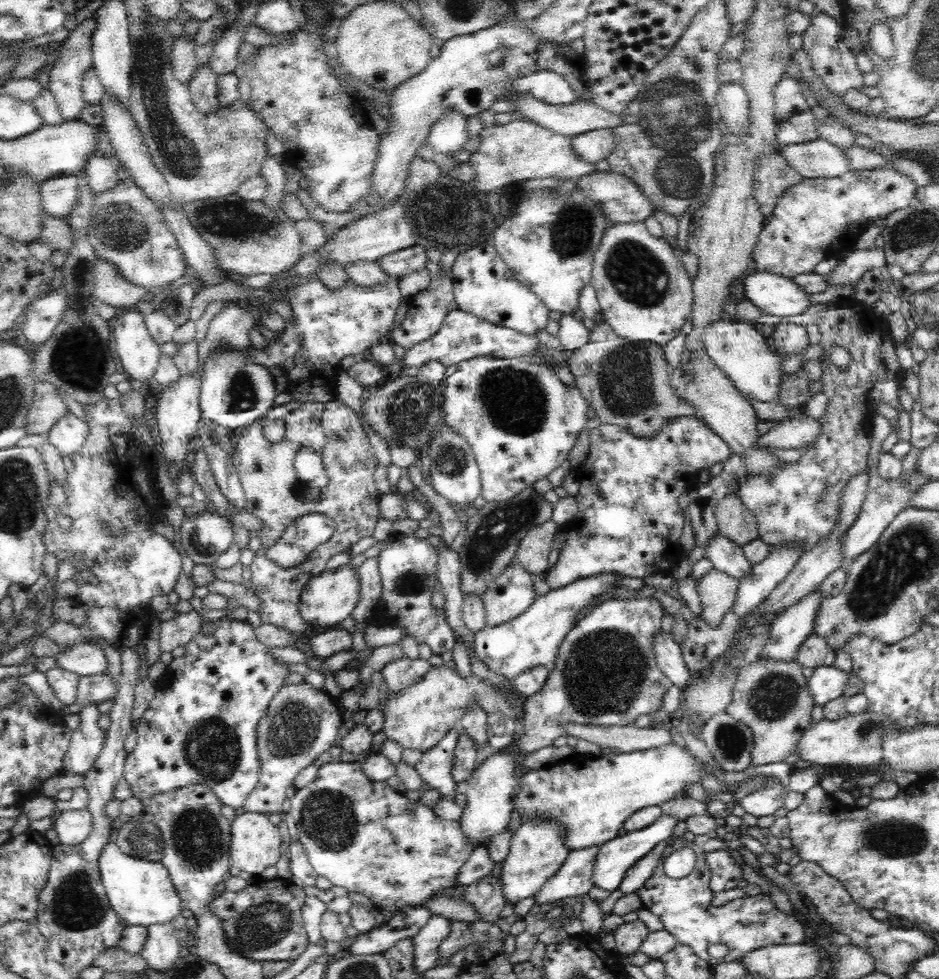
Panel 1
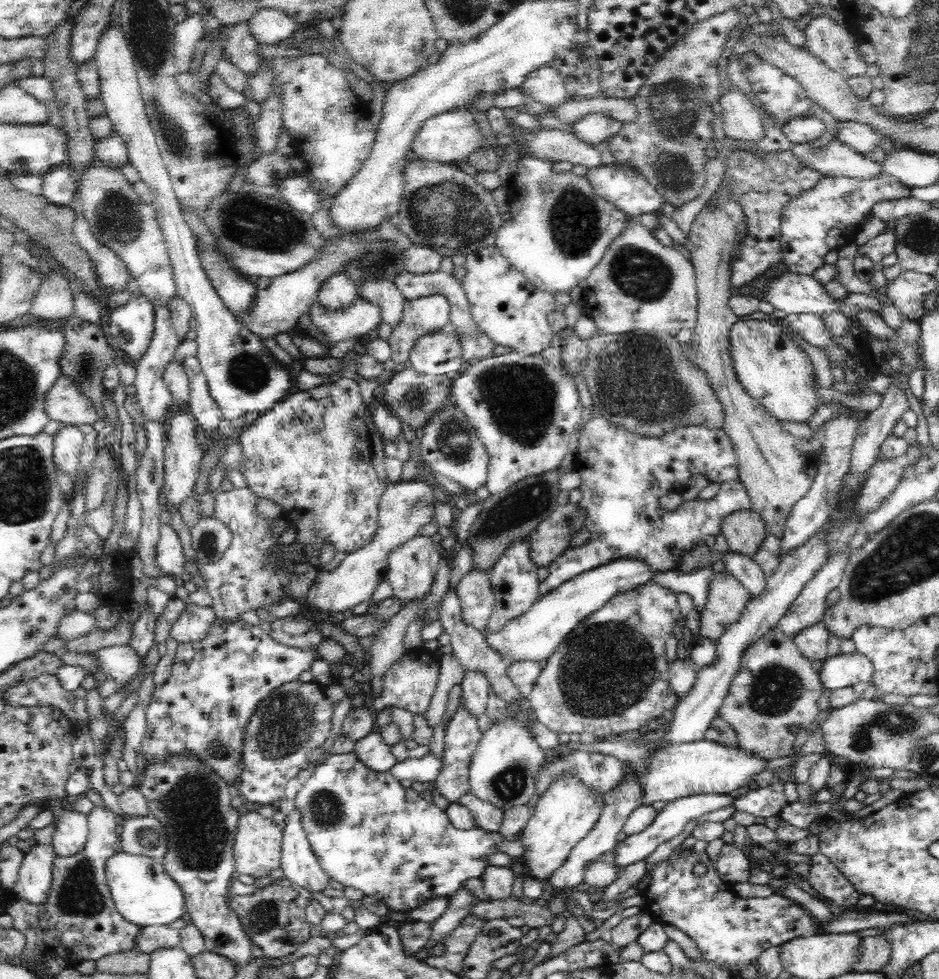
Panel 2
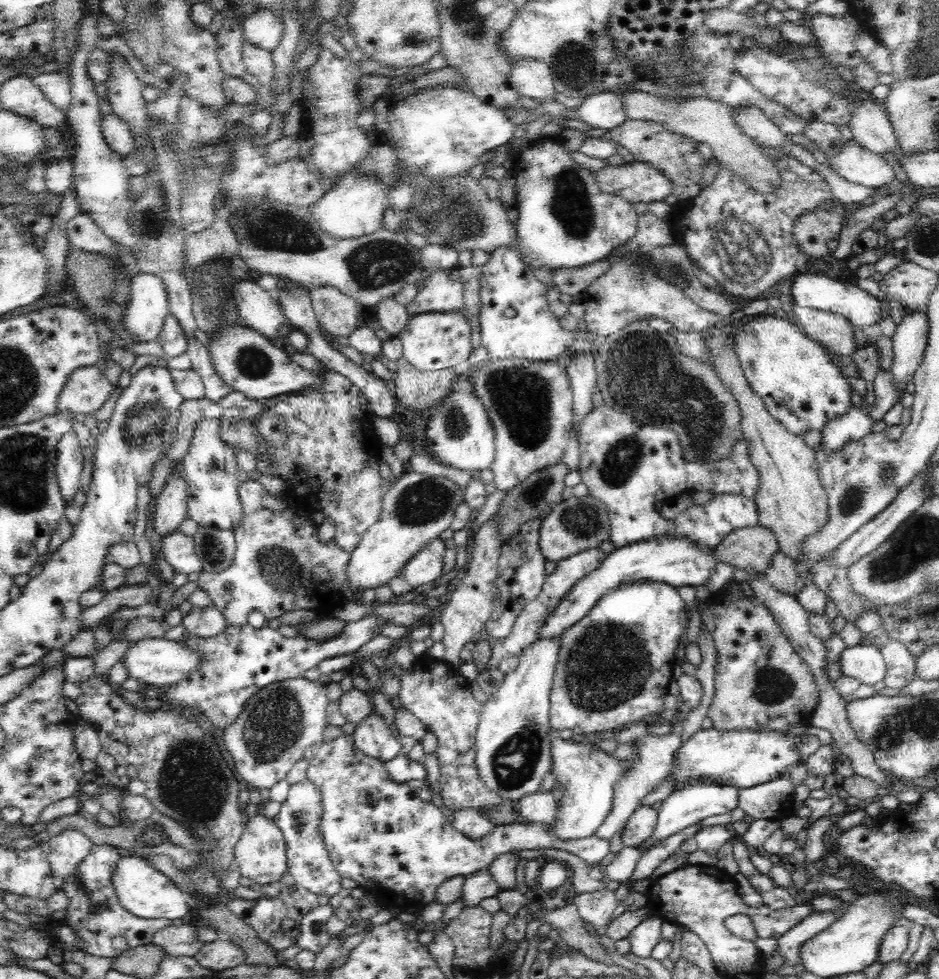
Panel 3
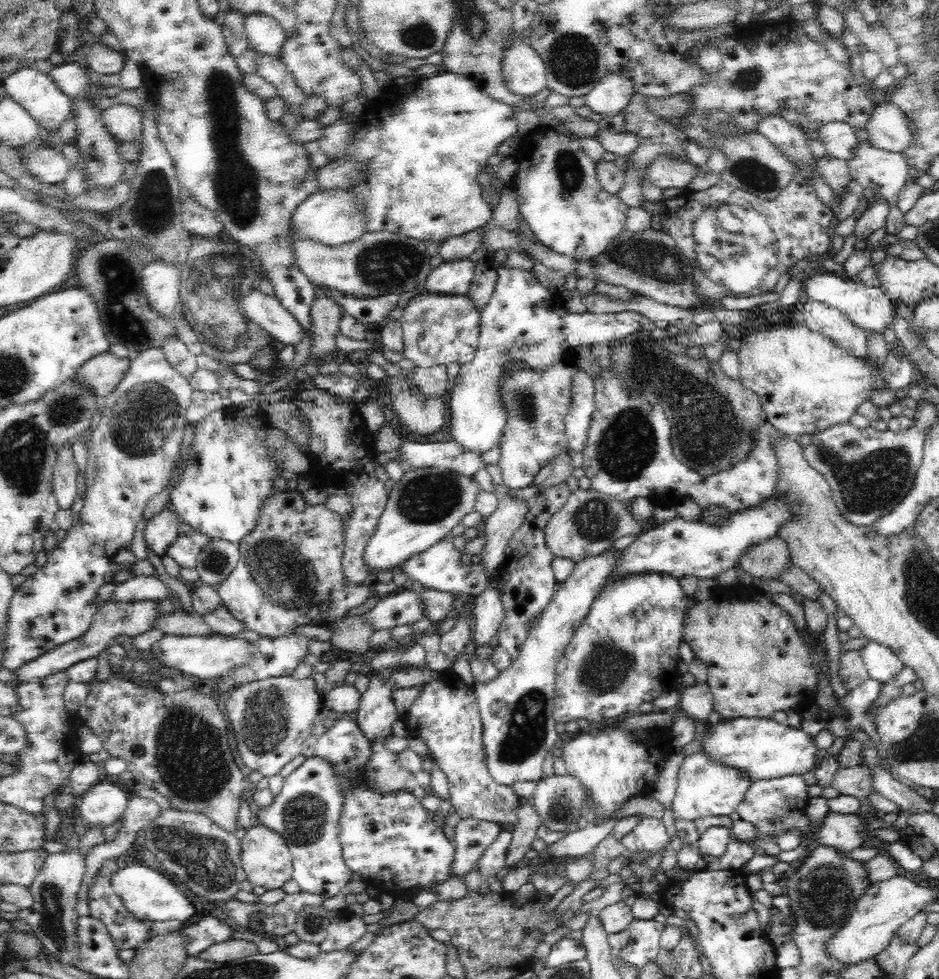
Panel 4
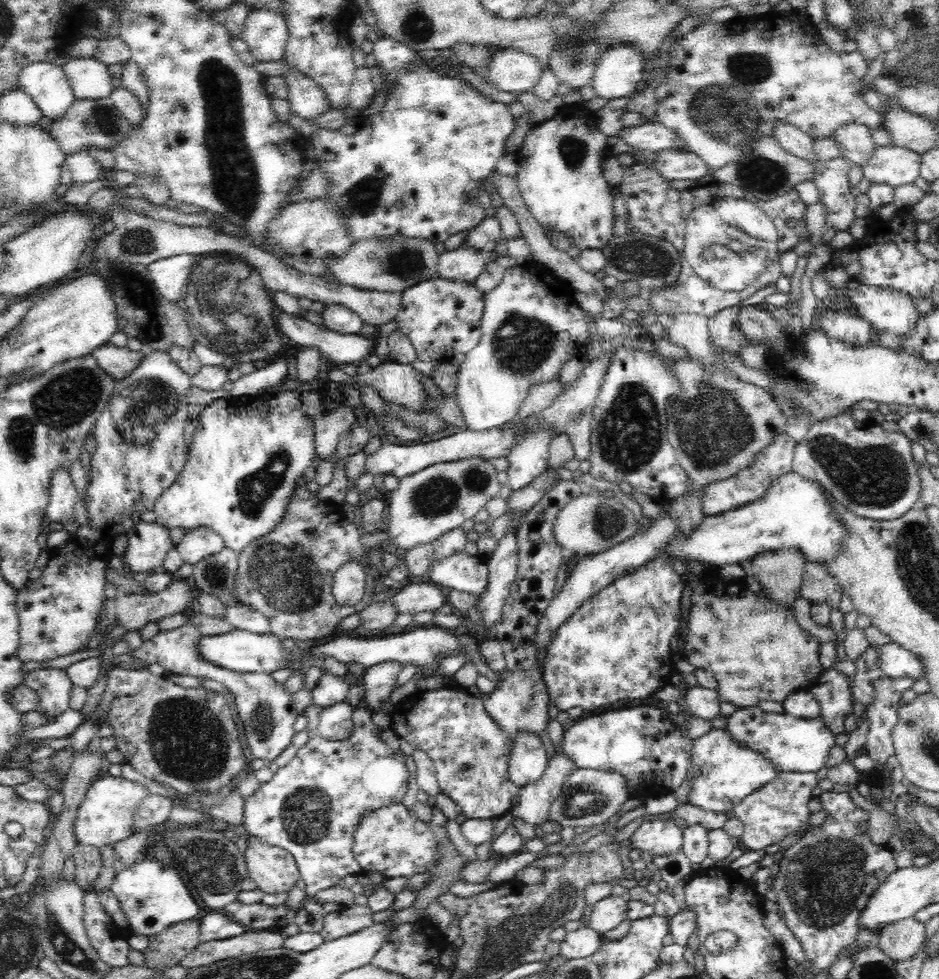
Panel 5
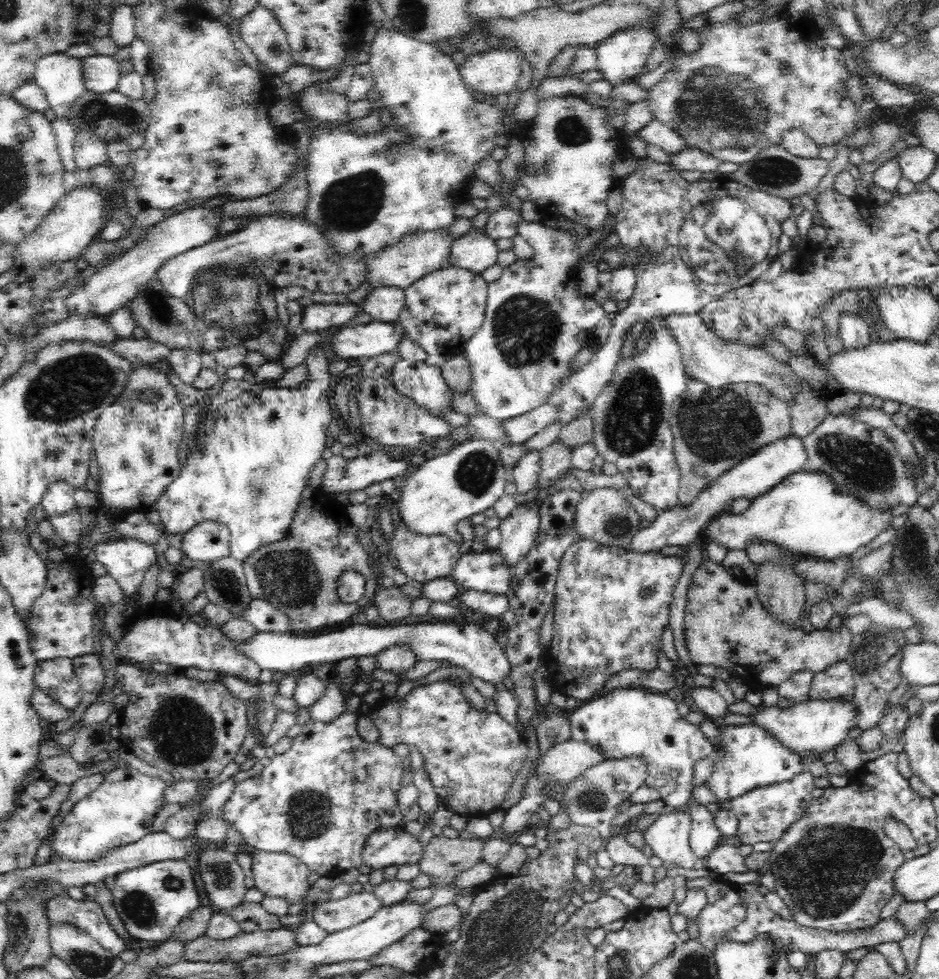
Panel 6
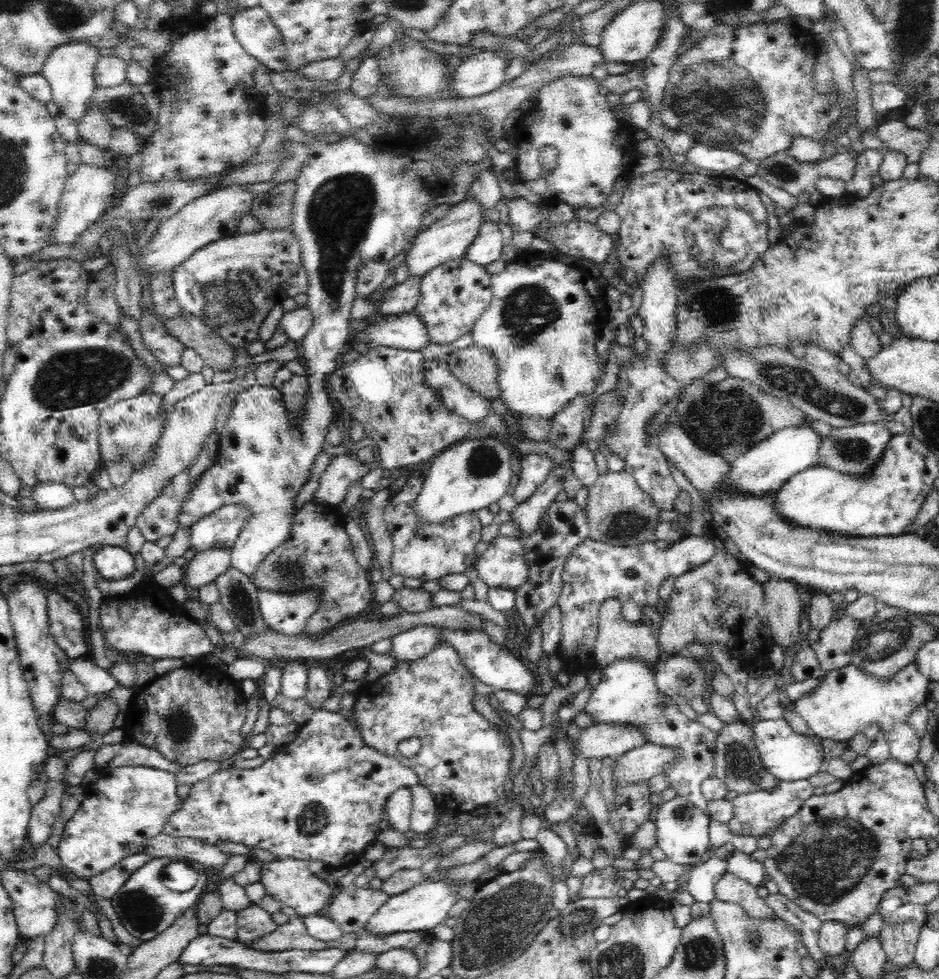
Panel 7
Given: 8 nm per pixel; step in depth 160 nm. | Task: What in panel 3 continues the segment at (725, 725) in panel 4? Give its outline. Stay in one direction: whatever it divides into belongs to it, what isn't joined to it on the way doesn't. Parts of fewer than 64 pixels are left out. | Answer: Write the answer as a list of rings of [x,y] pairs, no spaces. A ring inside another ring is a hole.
[[[713,726],[692,734],[674,754],[672,760],[674,791],[688,785],[692,779],[710,778],[722,785],[734,785],[739,789],[752,788],[757,784],[782,777],[782,772],[792,764],[799,764],[799,748],[794,745],[794,734],[754,729],[721,731]]]

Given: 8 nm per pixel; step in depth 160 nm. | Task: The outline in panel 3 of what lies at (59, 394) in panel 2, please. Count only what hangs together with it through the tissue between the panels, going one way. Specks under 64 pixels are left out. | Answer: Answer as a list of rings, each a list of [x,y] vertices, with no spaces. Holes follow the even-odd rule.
[[[95,364],[77,368],[68,376],[58,396],[56,408],[82,416],[92,414],[110,398],[115,387]]]

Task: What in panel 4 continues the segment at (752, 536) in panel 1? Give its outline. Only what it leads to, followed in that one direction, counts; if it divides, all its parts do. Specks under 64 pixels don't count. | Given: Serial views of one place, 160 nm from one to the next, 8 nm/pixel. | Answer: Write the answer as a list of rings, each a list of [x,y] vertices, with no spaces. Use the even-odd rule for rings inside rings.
[[[776,536],[764,543],[752,546],[739,559],[739,566],[747,574],[759,579],[778,579],[792,566],[788,544]]]

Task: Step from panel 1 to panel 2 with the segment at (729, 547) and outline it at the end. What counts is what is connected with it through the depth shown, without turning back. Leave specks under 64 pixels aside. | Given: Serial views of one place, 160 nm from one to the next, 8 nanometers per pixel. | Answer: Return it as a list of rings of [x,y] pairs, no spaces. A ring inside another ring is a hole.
[[[732,553],[716,555],[726,565],[726,573],[735,578],[750,592],[752,597],[760,597],[767,586],[767,576],[752,557]]]

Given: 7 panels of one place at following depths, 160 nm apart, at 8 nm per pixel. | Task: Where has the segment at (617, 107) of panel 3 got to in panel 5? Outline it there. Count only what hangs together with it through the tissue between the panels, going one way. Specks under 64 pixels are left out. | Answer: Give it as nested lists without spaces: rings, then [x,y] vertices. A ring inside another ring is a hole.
[[[619,44],[600,55],[591,86],[600,98],[630,96],[642,87],[645,58],[638,46]]]

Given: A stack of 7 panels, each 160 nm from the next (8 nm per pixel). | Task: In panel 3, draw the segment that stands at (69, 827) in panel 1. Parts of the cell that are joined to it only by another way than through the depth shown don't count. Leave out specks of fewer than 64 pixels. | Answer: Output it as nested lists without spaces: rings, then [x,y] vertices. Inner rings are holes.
[[[63,830],[48,841],[52,876],[58,880],[58,888],[68,876],[72,876],[78,864],[90,854],[93,842],[81,830]]]

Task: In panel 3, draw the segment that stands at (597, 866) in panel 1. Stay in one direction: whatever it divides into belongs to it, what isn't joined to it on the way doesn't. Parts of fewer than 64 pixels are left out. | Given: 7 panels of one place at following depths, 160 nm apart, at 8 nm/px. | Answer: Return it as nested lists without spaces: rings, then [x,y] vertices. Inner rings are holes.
[[[710,778],[692,779],[688,785],[678,787],[675,791],[672,791],[670,796],[662,802],[654,834],[646,842],[642,842],[640,846],[636,847],[643,854],[654,847],[654,844],[658,844],[660,840],[663,841],[668,836],[680,832],[683,828],[688,828],[688,826],[699,823],[704,818],[716,818],[719,814],[726,814],[737,807],[739,807],[738,787],[718,784]]]

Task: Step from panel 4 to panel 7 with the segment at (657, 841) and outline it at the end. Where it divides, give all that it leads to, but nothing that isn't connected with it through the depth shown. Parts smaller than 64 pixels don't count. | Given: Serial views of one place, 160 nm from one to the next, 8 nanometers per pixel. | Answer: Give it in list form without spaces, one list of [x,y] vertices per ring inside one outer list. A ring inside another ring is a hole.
[[[678,795],[665,803],[661,802],[654,810],[652,820],[656,823],[657,846],[666,854],[665,858],[668,861],[693,867],[702,863],[707,857],[710,852],[708,846],[711,844],[709,839],[711,817],[686,797]]]

